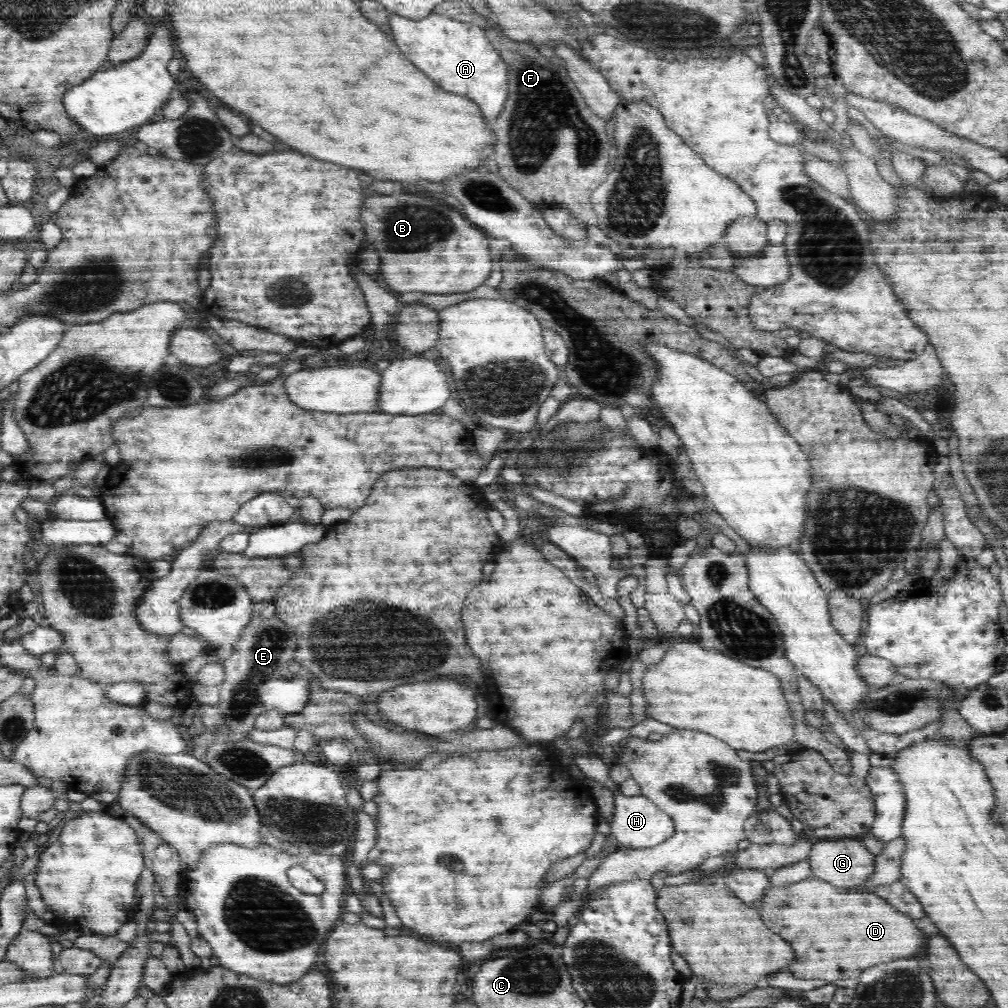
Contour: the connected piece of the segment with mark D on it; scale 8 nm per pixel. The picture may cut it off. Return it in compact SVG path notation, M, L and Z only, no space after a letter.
M814 878L804 879L790 886L768 886L757 904L765 925L771 931L781 935L791 946L793 961L788 969L800 980L846 980L858 979L863 970L884 962L910 958L924 947L928 935L914 924L912 917L898 911L874 891L863 888L838 888L828 881Z

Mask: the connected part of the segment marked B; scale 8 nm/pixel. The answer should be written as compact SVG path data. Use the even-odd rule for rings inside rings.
M412 194L372 196L366 198L362 222L366 226L368 244L382 258L382 276L390 292L428 292L428 294L466 293L485 286L490 273L495 269L490 258L490 246L484 232L474 228L462 214L442 206L438 200L420 198Z

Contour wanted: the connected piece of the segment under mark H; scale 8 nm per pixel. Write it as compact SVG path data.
M615 792L614 805L614 814L606 830L614 836L620 847L638 849L653 847L668 840L675 833L673 818L642 794L641 796L625 796Z

